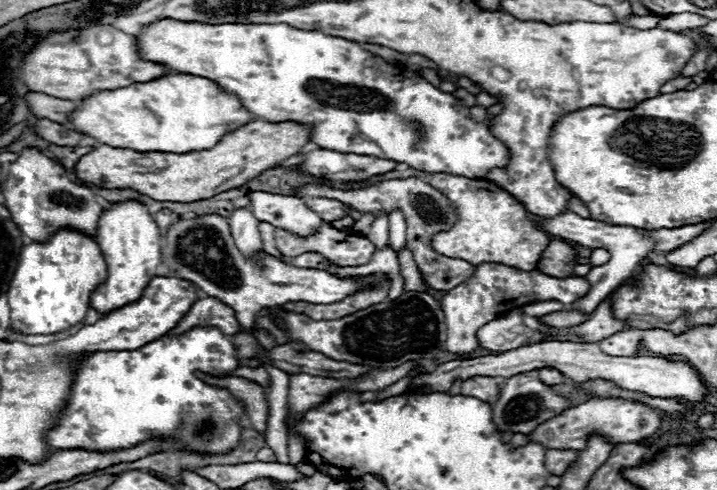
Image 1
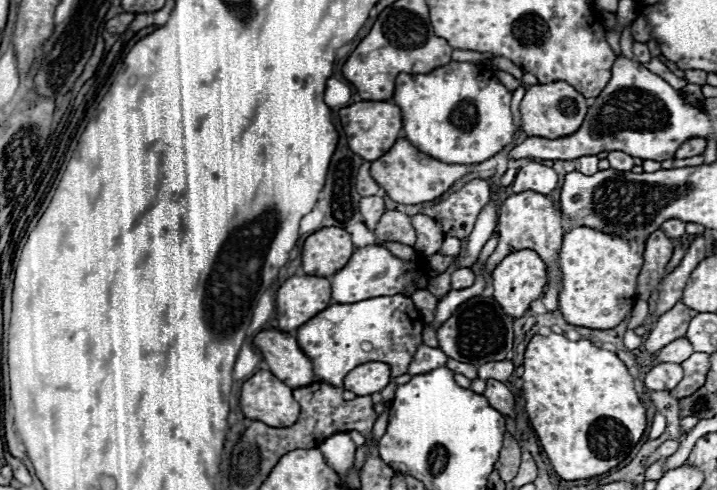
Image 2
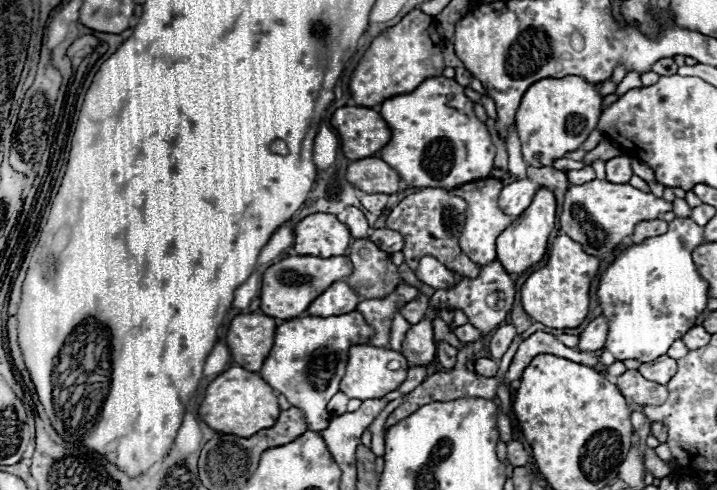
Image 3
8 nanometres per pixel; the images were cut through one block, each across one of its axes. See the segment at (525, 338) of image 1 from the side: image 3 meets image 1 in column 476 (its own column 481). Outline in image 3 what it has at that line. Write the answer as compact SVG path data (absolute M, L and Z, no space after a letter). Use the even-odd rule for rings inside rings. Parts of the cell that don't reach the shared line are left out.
M462 324L462 326L458 326L456 330L454 330L454 334L458 336L458 340L460 342L478 342L484 334L478 330L478 328L474 328L472 324Z

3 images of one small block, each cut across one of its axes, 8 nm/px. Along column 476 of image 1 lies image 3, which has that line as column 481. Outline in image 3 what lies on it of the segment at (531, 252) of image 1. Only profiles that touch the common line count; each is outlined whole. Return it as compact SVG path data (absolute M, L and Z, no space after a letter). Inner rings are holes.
M482 178L482 180L474 180L468 184L462 184L458 188L452 190L454 196L460 196L466 200L468 204L468 214L466 214L466 222L460 234L460 248L464 254L468 254L468 258L476 264L482 266L482 262L492 262L496 258L496 238L502 230L506 230L506 226L510 226L510 222L514 218L506 216L500 208L498 208L498 196L502 190L502 182L494 180L494 178Z

